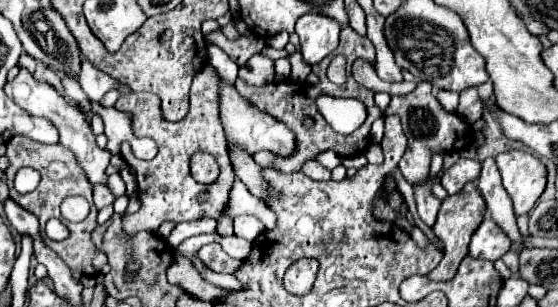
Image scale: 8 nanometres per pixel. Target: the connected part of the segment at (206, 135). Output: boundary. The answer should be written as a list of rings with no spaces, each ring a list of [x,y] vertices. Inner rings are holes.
[[[206,64],[192,81],[189,93],[188,114],[180,122],[168,122],[162,117],[160,100],[148,92],[134,92],[132,96],[120,96],[116,102],[118,110],[126,110],[134,114],[134,136],[152,138],[158,144],[158,154],[152,160],[140,160],[132,154],[128,142],[122,144],[122,158],[128,162],[136,176],[138,198],[142,202],[136,214],[124,214],[122,232],[136,234],[140,231],[157,232],[158,226],[166,220],[184,222],[184,220],[200,220],[204,216],[216,218],[218,234],[232,234],[232,220],[220,218],[222,208],[226,206],[228,192],[232,188],[234,172],[228,160],[228,147],[225,132],[220,119],[219,106],[219,75],[215,68]],[[196,152],[208,152],[216,158],[220,166],[220,178],[212,184],[200,184],[190,174],[190,158]]]

